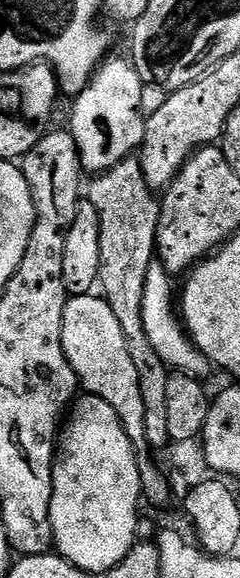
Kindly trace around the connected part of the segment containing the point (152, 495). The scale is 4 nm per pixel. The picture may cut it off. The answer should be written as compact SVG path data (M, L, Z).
M70 296L63 310L63 350L80 387L90 396L103 398L103 402L119 414L123 430L137 454L142 497L153 504L170 502L169 477L164 471L161 473L160 466L153 461L154 453L147 442L147 409L143 406L139 370L135 370L135 362L131 362L131 354L127 354L127 338L123 338L119 318L115 318L104 296Z

